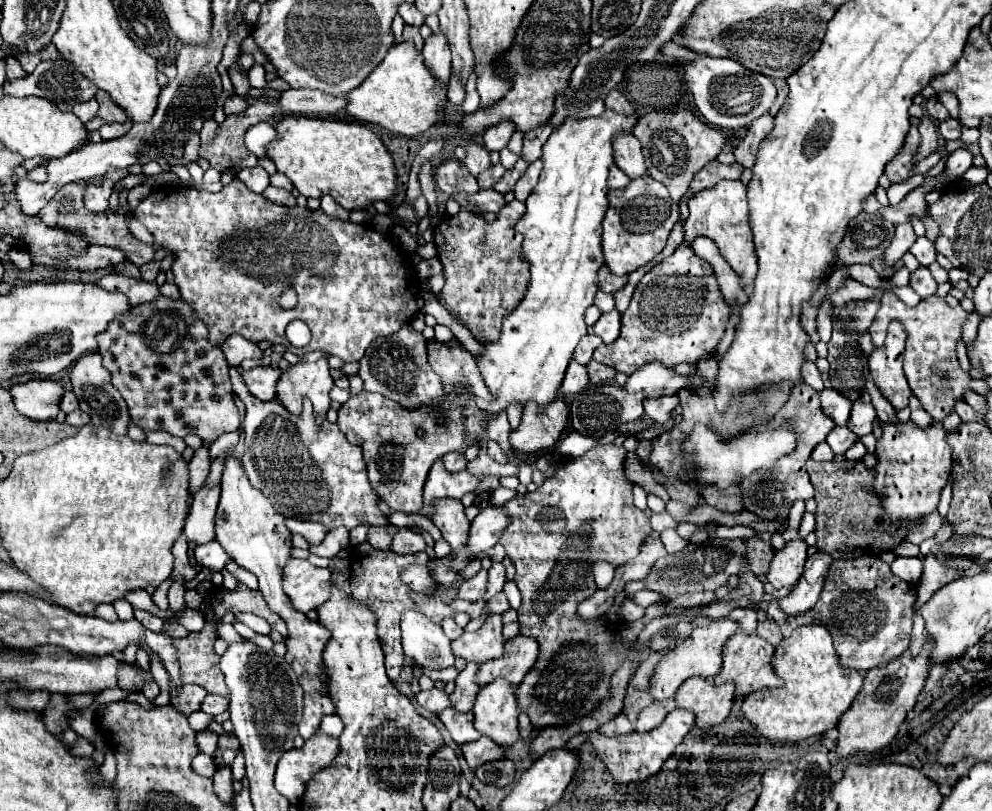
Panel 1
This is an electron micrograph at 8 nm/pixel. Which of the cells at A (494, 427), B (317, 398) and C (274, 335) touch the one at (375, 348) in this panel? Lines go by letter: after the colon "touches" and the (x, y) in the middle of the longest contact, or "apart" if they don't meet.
A: touches (420, 405)
B: apart
C: touches (382, 336)

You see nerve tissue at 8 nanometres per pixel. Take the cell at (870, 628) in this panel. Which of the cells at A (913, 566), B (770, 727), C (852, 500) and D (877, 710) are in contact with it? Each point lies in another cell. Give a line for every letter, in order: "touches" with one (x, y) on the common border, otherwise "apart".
A: touches (899, 577)
B: touches (832, 642)
C: touches (869, 554)
D: touches (887, 662)

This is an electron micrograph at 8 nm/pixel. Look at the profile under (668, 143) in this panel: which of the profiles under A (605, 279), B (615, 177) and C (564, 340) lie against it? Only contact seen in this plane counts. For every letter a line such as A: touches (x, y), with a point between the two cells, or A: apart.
A: apart
B: apart
C: touches (635, 123)

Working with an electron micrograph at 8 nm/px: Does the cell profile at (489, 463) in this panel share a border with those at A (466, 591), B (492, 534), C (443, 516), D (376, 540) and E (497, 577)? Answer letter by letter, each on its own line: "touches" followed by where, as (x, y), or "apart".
A: apart
B: apart
C: apart
D: apart
E: apart

